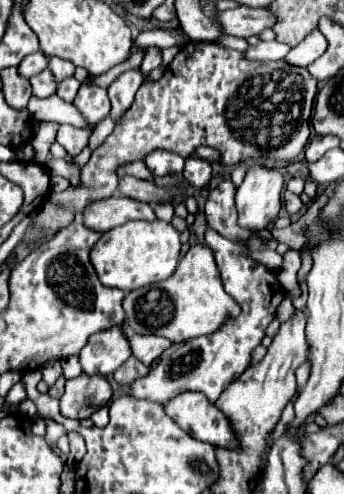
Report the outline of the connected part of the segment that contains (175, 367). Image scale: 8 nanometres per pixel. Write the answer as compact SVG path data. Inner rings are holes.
M213 230L205 232L205 242L213 250L223 288L229 296L233 296L233 300L237 300L241 312L239 316L225 320L225 326L217 332L211 332L211 336L199 336L195 340L187 340L183 344L173 344L171 348L167 348L167 352L163 352L163 356L159 356L151 364L149 374L131 384L131 394L135 398L167 404L179 392L197 390L203 392L209 402L215 402L219 394L251 364L251 352L265 338L265 328L275 318L277 306L285 298L283 286L277 278L277 270L271 270L247 256L245 246L235 244Z

